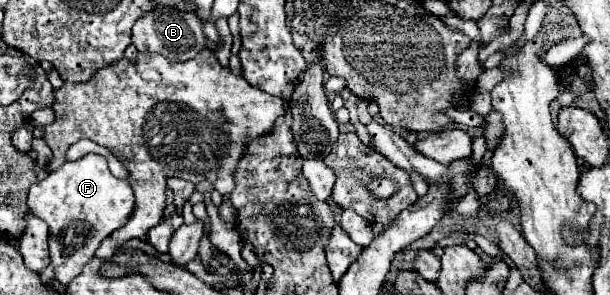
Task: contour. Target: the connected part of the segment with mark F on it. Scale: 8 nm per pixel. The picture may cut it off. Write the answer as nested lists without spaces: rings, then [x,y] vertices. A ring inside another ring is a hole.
[[[87,153],[77,161],[65,161],[61,169],[55,169],[45,179],[33,183],[27,195],[27,207],[33,215],[47,221],[55,237],[61,235],[73,221],[87,223],[89,231],[97,233],[99,247],[105,237],[109,237],[115,229],[127,223],[135,207],[135,197],[131,185],[125,179],[117,179],[111,175],[107,159],[103,155]],[[55,223],[61,223],[61,227],[57,229]]]

